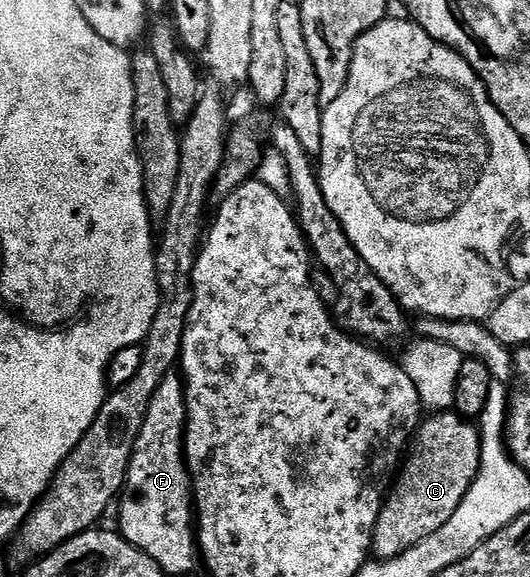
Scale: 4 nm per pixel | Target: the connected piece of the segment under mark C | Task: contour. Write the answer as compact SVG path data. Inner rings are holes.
M456 412L430 413L418 425L407 450L407 457L388 491L379 520L373 529L373 545L371 554L378 561L385 561L415 548L419 540L427 540L451 516L455 516L455 508L463 504L463 496L467 496L469 485L475 480L475 476L481 467L481 431L470 419L461 417Z

